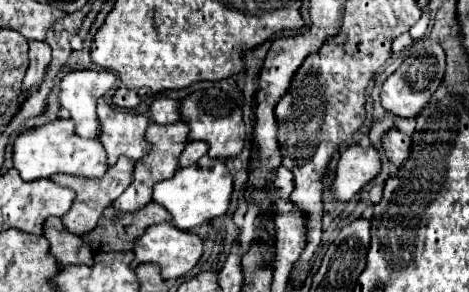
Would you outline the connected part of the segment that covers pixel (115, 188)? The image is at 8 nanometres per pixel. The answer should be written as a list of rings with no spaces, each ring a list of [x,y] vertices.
[[[121,158],[117,160],[115,166],[111,166],[105,176],[101,178],[81,178],[81,176],[53,176],[51,178],[55,184],[61,184],[61,186],[67,186],[75,192],[75,202],[71,206],[71,210],[61,218],[65,228],[73,234],[83,234],[83,232],[89,232],[93,226],[97,226],[97,220],[103,212],[105,206],[109,206],[127,186],[129,186],[129,180],[133,180],[133,160],[129,158]]]

